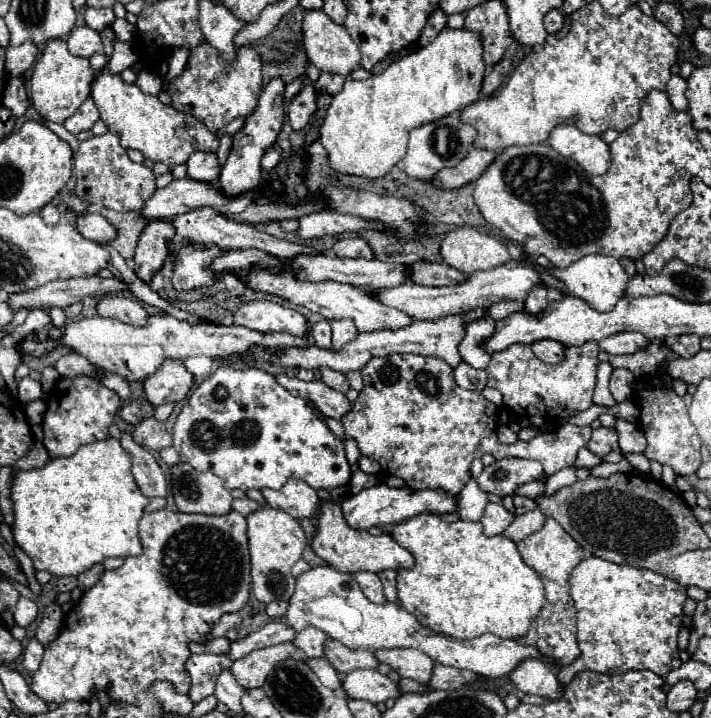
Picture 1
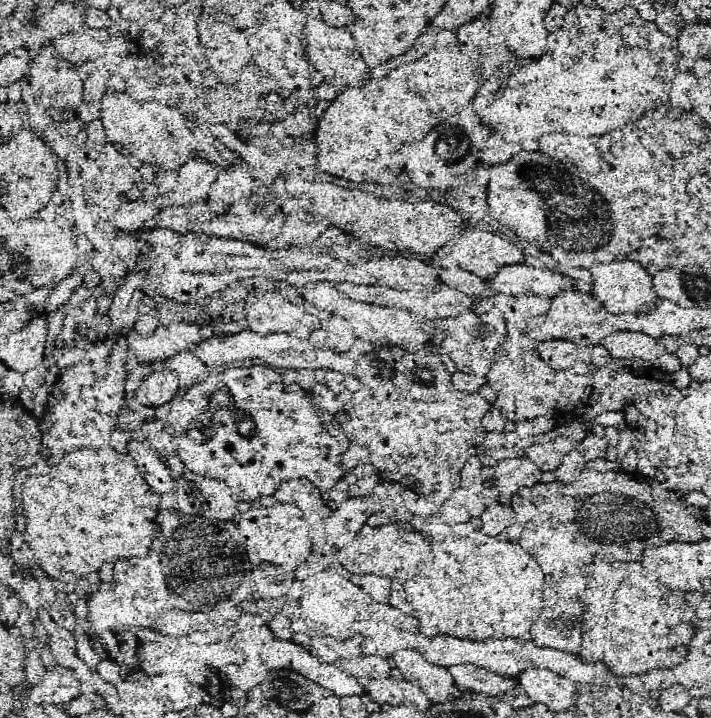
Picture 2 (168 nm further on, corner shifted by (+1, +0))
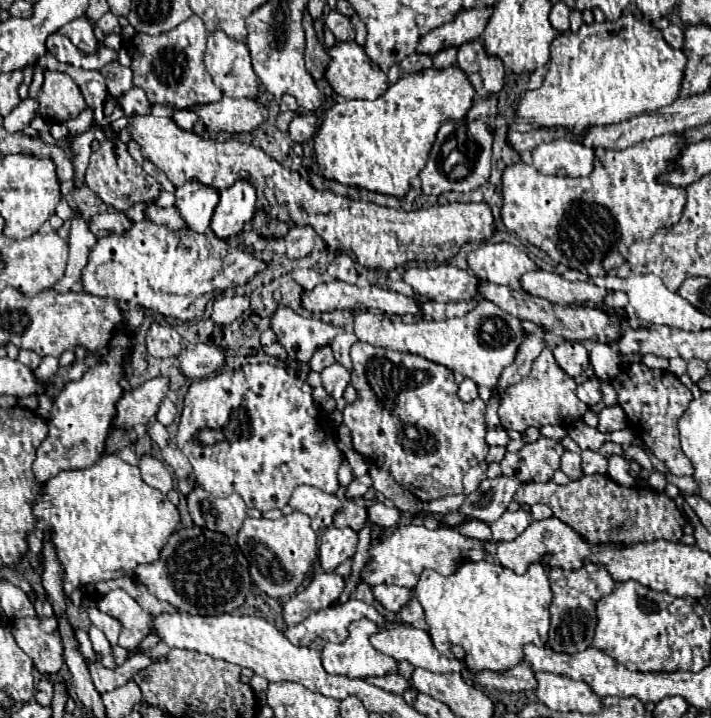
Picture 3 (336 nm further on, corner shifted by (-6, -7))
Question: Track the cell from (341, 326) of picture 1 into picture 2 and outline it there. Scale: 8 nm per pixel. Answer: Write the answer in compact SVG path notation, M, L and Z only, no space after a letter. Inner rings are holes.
M332 316L326 324L326 330L328 330L332 350L342 352L342 350L348 350L356 342L356 336L352 332L352 324L342 316Z

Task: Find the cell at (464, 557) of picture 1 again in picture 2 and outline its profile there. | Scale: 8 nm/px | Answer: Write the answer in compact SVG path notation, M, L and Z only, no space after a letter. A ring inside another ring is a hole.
M410 520L416 530L430 534L434 558L416 568L416 574L404 582L406 600L418 622L422 636L438 632L462 638L526 638L528 626L540 612L538 590L544 584L544 572L530 552L516 542L502 542L486 536L470 524L442 524L440 520Z

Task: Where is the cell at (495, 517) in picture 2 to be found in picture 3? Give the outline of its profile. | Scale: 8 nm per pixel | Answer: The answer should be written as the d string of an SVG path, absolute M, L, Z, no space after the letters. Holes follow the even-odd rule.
M519 509L515 513L511 511L505 511L493 525L491 525L491 531L493 531L493 537L497 541L513 541L517 539L527 527L529 523L533 521L531 513Z

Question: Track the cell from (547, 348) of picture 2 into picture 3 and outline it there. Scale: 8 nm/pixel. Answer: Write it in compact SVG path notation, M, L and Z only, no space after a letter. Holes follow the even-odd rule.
M563 341L553 349L559 367L571 377L579 377L589 367L589 353L577 341Z

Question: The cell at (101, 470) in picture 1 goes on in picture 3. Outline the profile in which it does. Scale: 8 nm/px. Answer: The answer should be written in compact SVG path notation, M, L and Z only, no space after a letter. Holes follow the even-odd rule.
M103 455L97 463L81 471L63 471L51 479L39 491L39 499L33 507L37 517L37 531L49 529L57 547L57 557L65 567L65 581L79 585L97 585L101 581L133 575L137 565L157 561L169 535L179 525L179 511L169 503L167 495L149 487L139 473L139 467L125 463L117 455Z

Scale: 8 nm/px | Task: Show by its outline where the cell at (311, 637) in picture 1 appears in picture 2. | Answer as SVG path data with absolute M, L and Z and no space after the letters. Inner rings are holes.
M352 634L346 640L336 640L332 636L314 636L308 644L308 650L320 662L338 662L358 656L360 642L362 642L360 634Z

